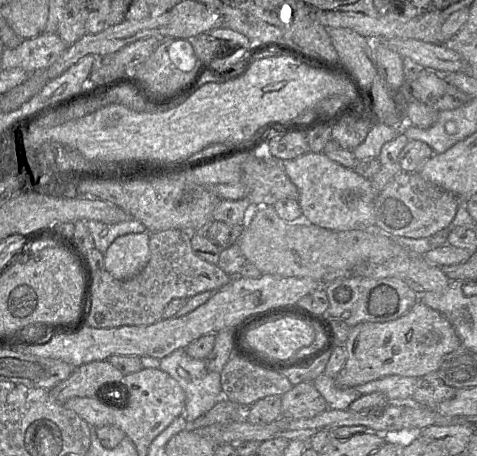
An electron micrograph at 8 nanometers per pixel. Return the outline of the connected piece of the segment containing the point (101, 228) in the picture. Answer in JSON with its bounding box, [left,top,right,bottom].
[83,218,147,254]

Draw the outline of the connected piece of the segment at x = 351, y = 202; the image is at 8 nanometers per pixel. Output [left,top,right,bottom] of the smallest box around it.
[284,151,379,231]

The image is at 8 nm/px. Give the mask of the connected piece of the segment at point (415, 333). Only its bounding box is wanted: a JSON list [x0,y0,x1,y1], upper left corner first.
[334,299,460,388]

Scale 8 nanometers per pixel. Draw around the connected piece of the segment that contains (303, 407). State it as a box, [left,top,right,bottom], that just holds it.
[281,382,328,419]

